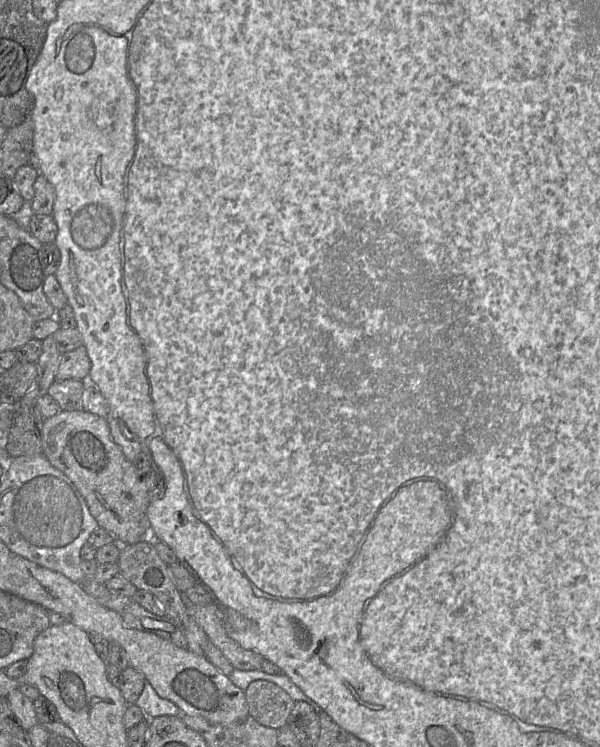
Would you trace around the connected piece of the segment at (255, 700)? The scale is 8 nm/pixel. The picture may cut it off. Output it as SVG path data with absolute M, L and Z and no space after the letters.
M255 680L245 690L249 716L259 724L279 729L287 725L295 701L273 682Z

